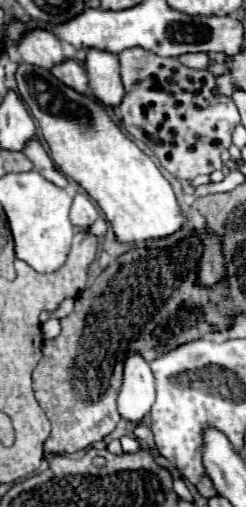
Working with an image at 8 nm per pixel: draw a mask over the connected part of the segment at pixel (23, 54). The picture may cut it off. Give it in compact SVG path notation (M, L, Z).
M46 28L28 30L28 34L24 34L24 38L16 44L16 50L22 62L40 68L52 68L64 60L60 38Z

